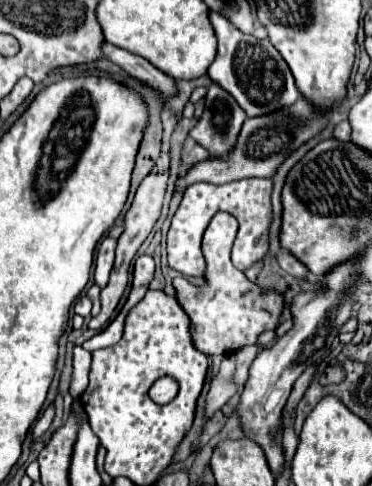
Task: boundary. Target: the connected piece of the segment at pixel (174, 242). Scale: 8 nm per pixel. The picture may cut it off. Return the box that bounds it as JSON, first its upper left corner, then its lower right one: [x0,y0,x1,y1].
[167,178,273,278]

